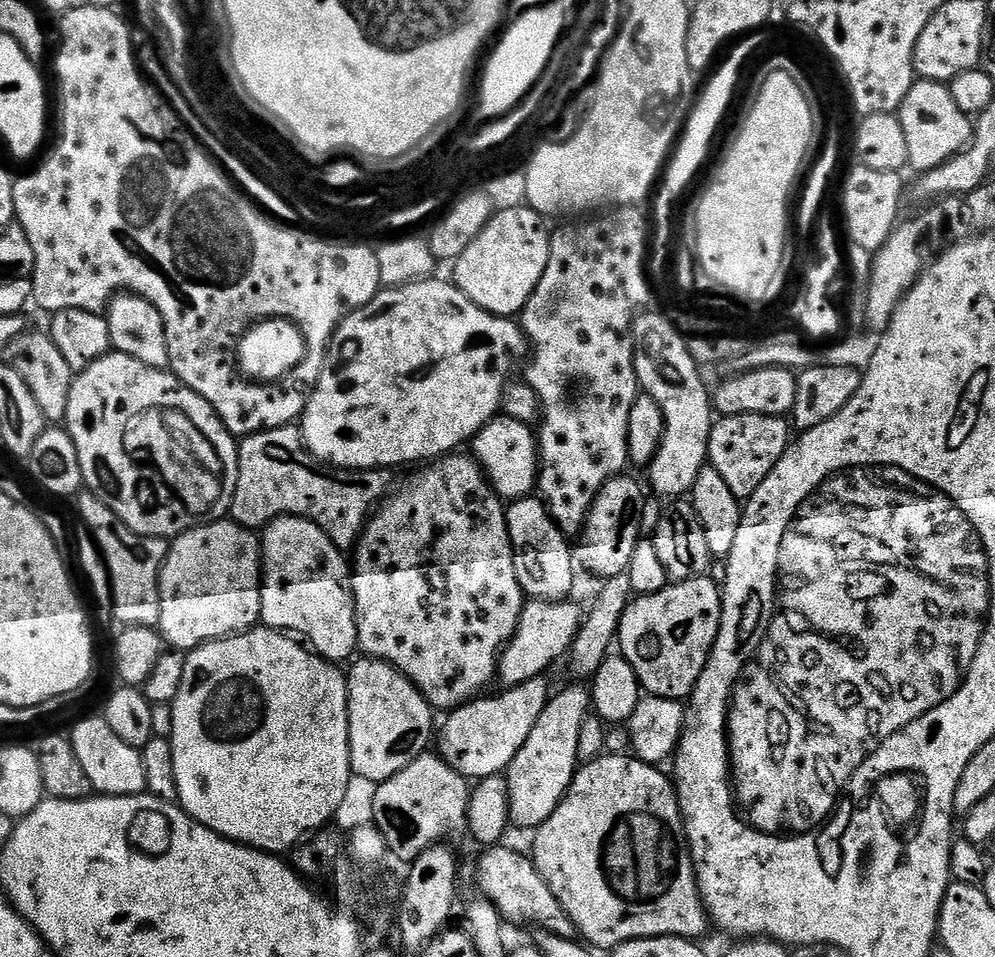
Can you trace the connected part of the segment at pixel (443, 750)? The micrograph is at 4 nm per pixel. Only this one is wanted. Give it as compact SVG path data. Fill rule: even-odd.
M535 676L530 682L519 684L516 688L504 688L501 696L485 695L483 698L469 700L467 704L451 709L447 713L448 721L438 728L440 757L451 768L458 770L458 774L468 777L472 782L484 780L488 776L501 775L510 766L514 754L518 754L518 750L526 746L526 738L530 738L530 730L534 730L534 722L538 722L538 714L542 714L542 710L548 705L550 689L546 681L544 676Z

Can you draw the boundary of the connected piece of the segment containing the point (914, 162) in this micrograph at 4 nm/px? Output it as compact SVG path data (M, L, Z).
M917 79L899 110L902 131L906 133L908 168L913 173L929 172L964 151L972 142L973 121L958 110L947 83Z

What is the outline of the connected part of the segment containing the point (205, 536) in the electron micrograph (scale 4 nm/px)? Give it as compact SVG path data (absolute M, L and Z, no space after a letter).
M231 518L215 520L201 528L182 532L171 541L168 557L160 568L160 622L163 643L172 650L191 650L212 640L249 632L261 623L260 582L262 544L255 531L243 528Z

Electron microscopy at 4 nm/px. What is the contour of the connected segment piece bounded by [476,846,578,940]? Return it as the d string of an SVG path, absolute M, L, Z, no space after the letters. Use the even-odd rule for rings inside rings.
M492 846L480 860L480 869L476 876L480 879L479 895L489 900L497 908L509 925L533 924L533 929L543 930L558 938L576 940L578 933L574 922L570 922L570 914L562 910L562 902L554 898L550 886L538 874L531 855L519 856L512 848Z

